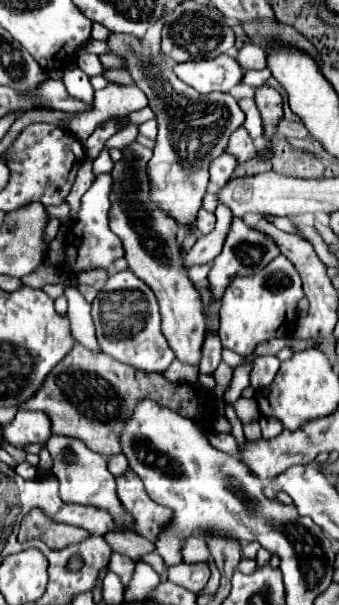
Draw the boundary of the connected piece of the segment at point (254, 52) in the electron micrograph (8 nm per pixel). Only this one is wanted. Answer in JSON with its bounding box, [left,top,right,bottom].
[238,43,268,69]

